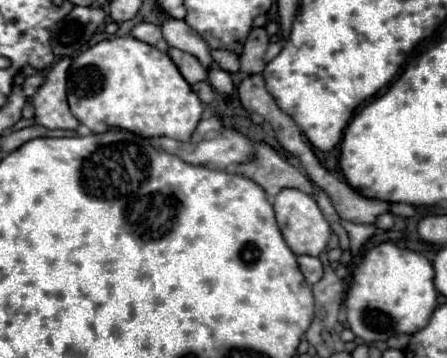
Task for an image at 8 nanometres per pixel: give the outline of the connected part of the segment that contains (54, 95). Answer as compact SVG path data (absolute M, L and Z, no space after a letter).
M59 59L45 75L43 85L33 95L35 123L47 129L77 129L79 121L67 105L67 69L71 59Z

